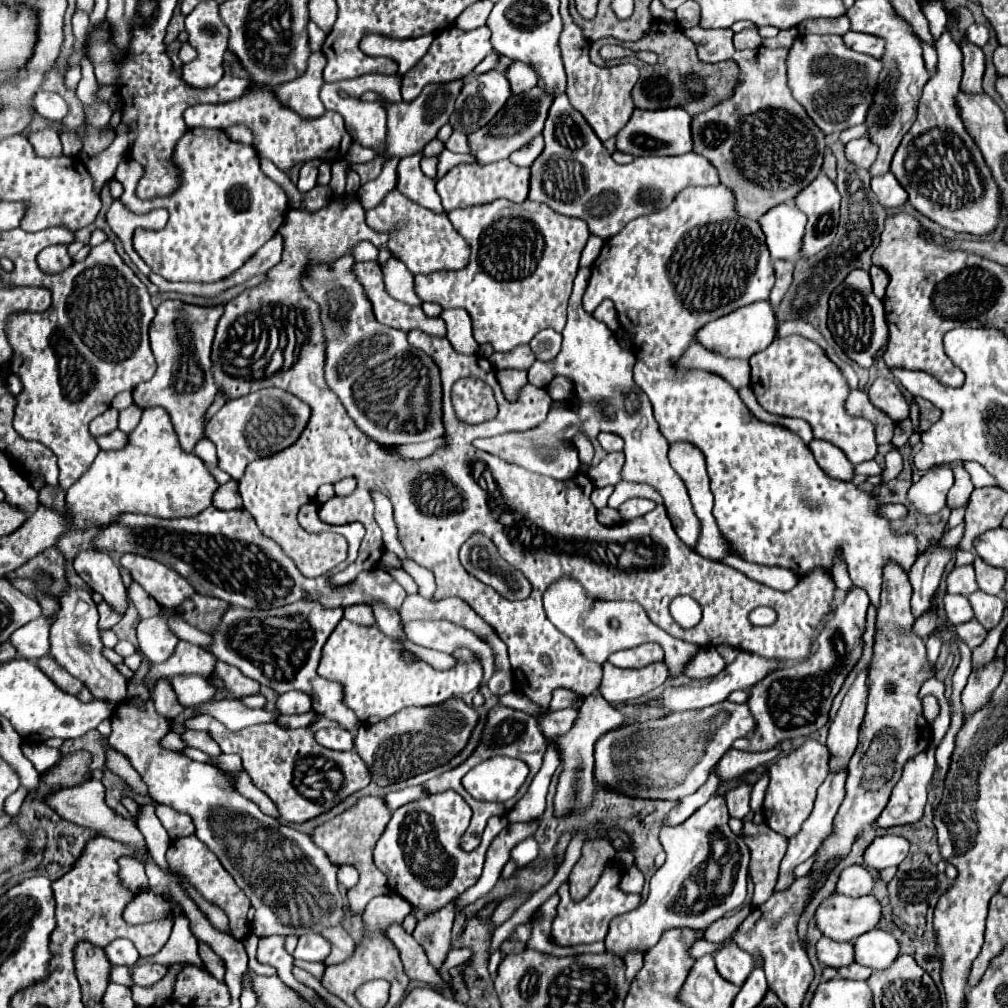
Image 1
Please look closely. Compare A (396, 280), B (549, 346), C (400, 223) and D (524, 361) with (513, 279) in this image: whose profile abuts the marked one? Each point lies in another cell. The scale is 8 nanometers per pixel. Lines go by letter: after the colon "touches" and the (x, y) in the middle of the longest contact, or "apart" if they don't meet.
A: touches (414, 290)
B: touches (542, 330)
C: touches (465, 242)
D: touches (512, 348)

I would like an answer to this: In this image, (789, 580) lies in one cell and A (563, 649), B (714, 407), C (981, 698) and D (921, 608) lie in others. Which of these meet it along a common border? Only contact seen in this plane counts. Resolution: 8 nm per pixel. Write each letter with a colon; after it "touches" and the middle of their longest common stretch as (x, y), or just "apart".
A: touches (757, 580)
B: touches (768, 565)
C: apart
D: apart

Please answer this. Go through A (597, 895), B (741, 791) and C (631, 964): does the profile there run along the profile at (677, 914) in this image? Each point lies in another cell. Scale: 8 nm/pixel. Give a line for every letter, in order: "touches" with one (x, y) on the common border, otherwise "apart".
A: touches (617, 916)
B: touches (726, 806)
C: touches (632, 952)

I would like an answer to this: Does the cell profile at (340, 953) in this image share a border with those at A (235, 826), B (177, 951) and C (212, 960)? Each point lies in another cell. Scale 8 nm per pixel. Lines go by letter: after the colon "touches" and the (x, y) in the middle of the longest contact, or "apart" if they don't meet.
A: touches (329, 926)
B: apart
C: apart

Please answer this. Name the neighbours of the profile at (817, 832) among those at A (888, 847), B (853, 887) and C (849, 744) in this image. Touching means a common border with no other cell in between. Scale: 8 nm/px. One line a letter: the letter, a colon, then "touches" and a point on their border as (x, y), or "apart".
A: apart
B: apart
C: touches (838, 768)

